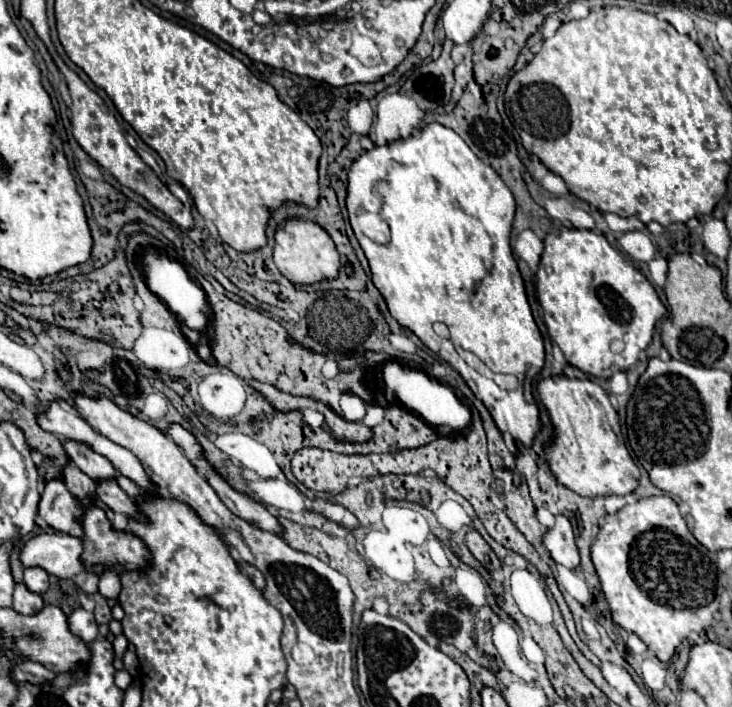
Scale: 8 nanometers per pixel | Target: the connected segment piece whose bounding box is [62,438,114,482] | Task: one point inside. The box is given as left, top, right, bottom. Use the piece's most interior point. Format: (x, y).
(95, 465)

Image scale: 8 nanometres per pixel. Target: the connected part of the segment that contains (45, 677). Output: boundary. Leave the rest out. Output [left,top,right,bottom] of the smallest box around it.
[12,660,56,684]

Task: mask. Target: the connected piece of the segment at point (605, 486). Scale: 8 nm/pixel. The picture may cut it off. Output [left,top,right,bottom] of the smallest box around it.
[538,376,640,498]

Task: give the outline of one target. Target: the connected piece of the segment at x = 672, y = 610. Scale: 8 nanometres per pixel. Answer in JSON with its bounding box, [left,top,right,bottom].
[592,496,716,662]

